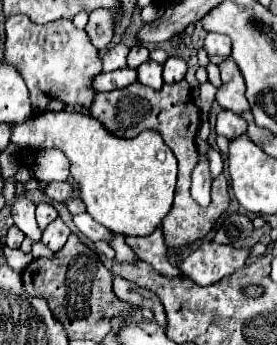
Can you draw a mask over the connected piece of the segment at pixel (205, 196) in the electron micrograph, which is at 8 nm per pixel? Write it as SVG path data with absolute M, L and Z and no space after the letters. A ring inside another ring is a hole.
M197 140L197 150L199 150L199 164L193 170L193 184L190 187L190 194L193 199L203 207L211 202L211 174L209 174L209 166L205 160L205 150L209 148L209 144L205 140Z

